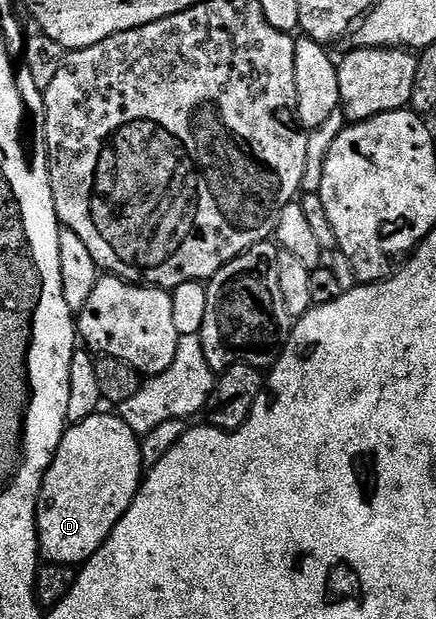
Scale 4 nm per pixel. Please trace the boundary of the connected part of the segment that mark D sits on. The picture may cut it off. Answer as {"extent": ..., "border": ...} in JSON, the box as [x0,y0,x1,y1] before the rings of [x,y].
{"extent":[38,411,144,567],"border":[[[99,411],[91,415],[83,421],[73,422],[67,428],[66,433],[62,436],[62,442],[56,452],[52,463],[48,467],[48,471],[44,475],[44,483],[40,491],[40,499],[38,500],[38,547],[41,556],[45,558],[51,565],[69,565],[71,567],[81,567],[92,559],[92,555],[96,555],[96,551],[102,549],[103,543],[112,535],[112,531],[116,527],[116,523],[120,523],[120,519],[128,511],[128,507],[134,501],[134,496],[138,493],[138,488],[142,486],[144,480],[144,466],[142,462],[142,441],[139,434],[135,433],[129,423],[127,423],[117,412],[106,413],[107,411]]]}

